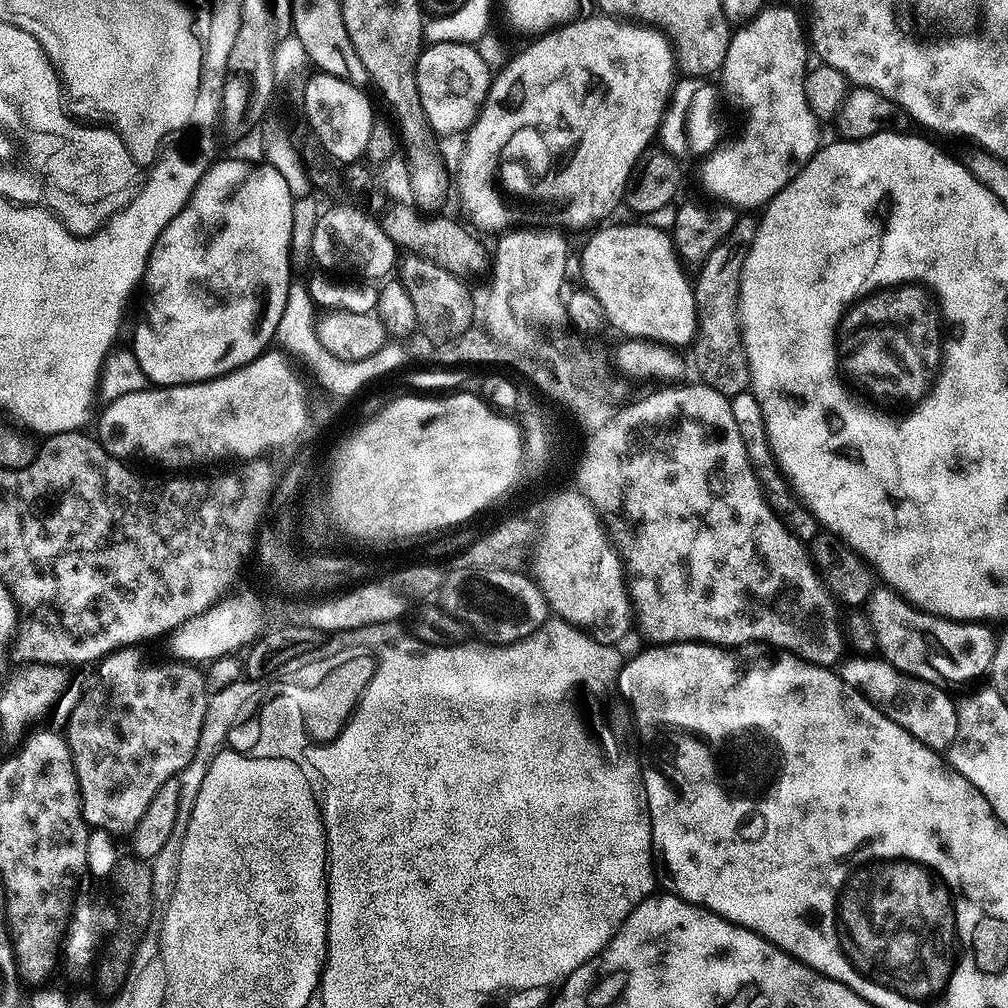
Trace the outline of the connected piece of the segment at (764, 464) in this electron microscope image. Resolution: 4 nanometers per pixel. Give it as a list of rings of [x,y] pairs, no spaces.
[[[749,390],[742,394],[734,394],[730,398],[730,411],[734,413],[734,422],[738,426],[738,435],[742,437],[742,446],[746,446],[746,454],[752,463],[754,474],[764,488],[764,497],[774,510],[776,517],[798,538],[805,546],[811,545],[812,539],[822,530],[818,518],[808,509],[799,496],[792,491],[792,485],[784,476],[779,462],[770,450],[770,442],[766,434],[766,422],[762,418],[762,406],[758,406],[758,398]]]

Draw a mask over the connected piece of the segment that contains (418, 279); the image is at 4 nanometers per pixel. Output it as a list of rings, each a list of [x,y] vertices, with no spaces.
[[[408,254],[405,257],[405,260],[403,257],[398,264],[398,279],[406,294],[410,294],[410,302],[414,302],[414,314],[419,331],[424,331],[432,342],[439,342],[452,339],[471,327],[474,324],[472,300],[464,289],[465,281],[425,256]]]

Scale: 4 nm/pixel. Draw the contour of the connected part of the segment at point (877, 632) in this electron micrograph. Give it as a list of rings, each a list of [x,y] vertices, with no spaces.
[[[887,586],[873,587],[866,611],[879,655],[899,672],[931,684],[949,686],[968,684],[992,671],[998,636],[988,629],[991,627],[987,623],[947,620],[945,616],[923,612]]]

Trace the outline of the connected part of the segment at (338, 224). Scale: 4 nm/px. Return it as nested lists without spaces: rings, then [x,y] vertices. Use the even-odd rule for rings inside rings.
[[[325,207],[318,218],[318,226],[314,226],[312,260],[329,268],[324,269],[329,273],[349,272],[352,275],[349,277],[364,282],[380,282],[393,275],[398,264],[398,249],[373,217],[371,220],[354,208]]]

